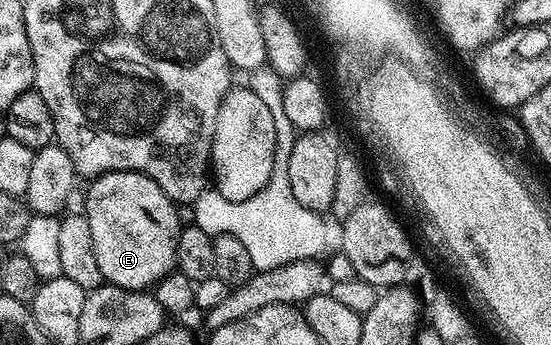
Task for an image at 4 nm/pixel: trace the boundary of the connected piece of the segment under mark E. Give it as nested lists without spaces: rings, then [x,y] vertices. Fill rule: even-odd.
[[[134,170],[99,174],[88,185],[83,213],[91,224],[91,240],[95,244],[95,260],[99,260],[102,279],[124,290],[148,291],[160,278],[174,273],[177,236],[183,229],[183,222],[177,219],[178,207],[165,195],[163,188]]]

